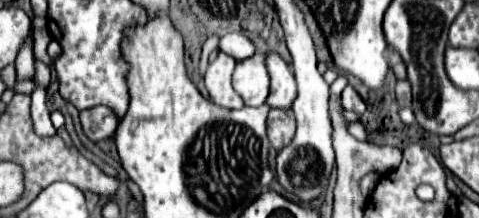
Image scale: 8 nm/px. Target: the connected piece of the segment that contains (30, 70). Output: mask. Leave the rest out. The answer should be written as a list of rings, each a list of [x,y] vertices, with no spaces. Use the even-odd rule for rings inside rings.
[[[30,27],[30,35],[27,35],[16,57],[16,81],[34,79],[34,53],[33,53],[33,27]]]

